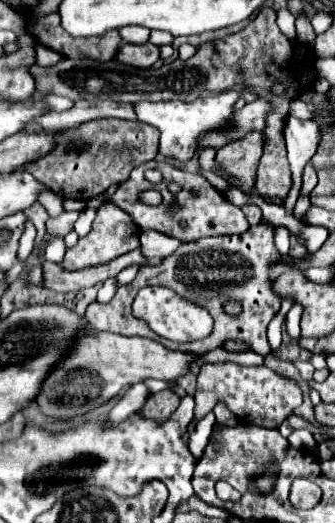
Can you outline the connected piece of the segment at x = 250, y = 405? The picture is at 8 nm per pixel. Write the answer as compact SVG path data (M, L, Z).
M237 363L203 365L197 375L197 389L193 397L195 397L195 417L193 417L193 425L189 425L189 433L193 433L199 417L213 411L217 401L225 401L241 423L253 423L275 429L295 411L297 405L301 405L299 385L291 379L277 375L265 365L259 367L243 367Z

